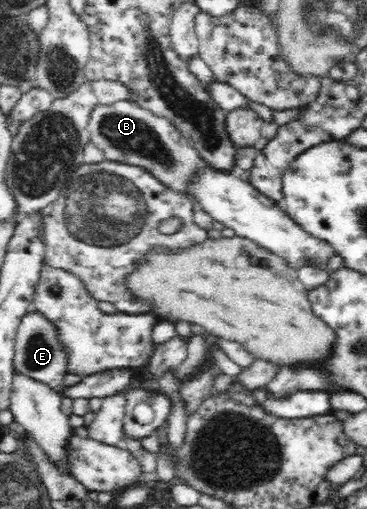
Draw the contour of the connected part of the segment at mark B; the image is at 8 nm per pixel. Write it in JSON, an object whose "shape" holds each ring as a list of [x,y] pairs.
{"shape":[[[115,101],[109,104],[98,102],[90,112],[87,130],[93,144],[105,153],[105,158],[145,166],[161,182],[185,195],[189,176],[204,163],[189,144],[189,139],[168,118],[156,115],[135,101]]]}

